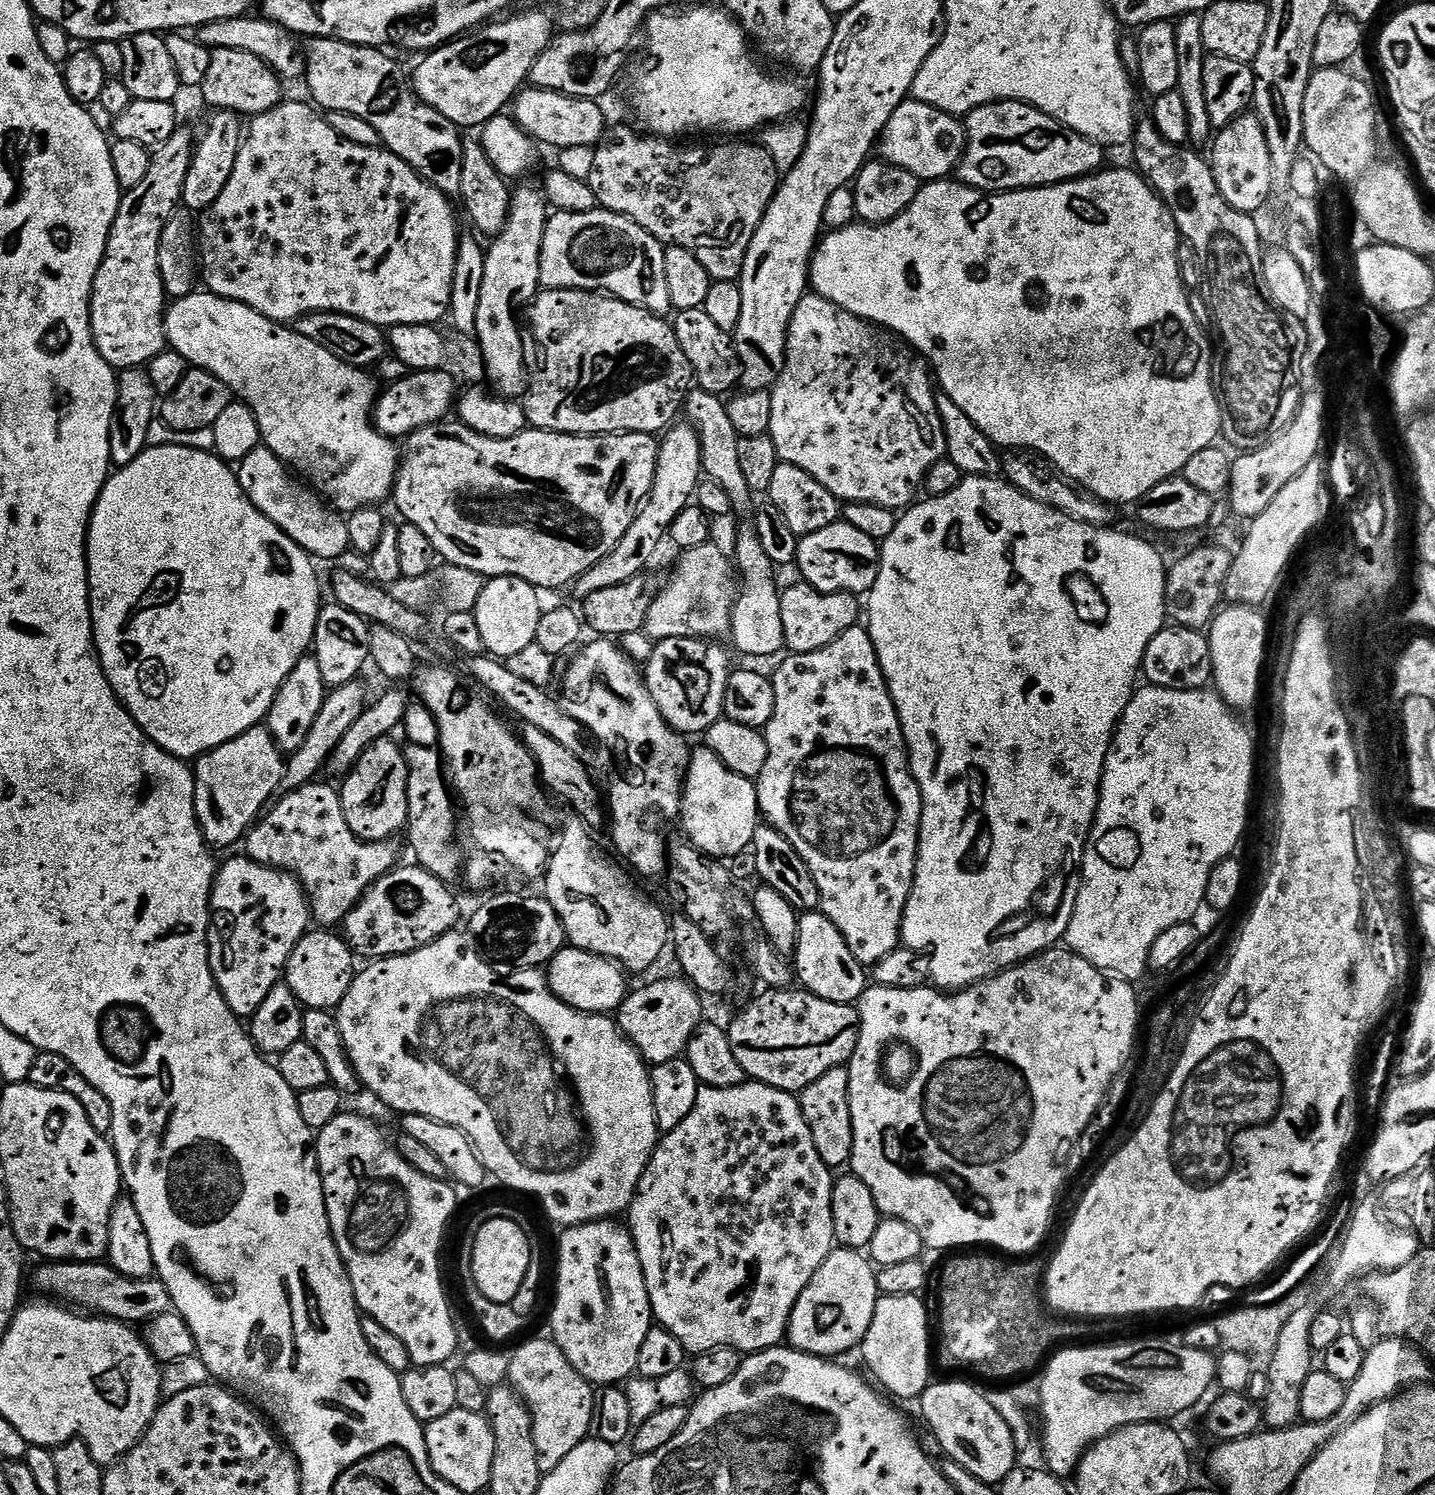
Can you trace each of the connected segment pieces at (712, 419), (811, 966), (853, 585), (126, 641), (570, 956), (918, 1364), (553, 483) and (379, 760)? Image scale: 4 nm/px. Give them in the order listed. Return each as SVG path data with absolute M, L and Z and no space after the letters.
M692 391L687 393L682 412L687 423L695 428L700 439L703 475L709 480L718 482L718 486L722 486L722 490L730 494L733 513L748 511L751 513L754 508L754 503L752 504L754 493L750 490L750 486L746 486L746 478L742 475L742 465L738 459L738 442L741 436L736 433L734 426L730 423L728 405L717 393Z
M820 910L801 915L794 953L794 973L803 991L826 998L826 1002L855 1005L866 987L865 965L850 954L850 946L846 946L846 938L842 938L838 926L834 926L834 922L830 922L830 918L826 918Z
M837 522L826 526L826 530L814 530L814 534L799 537L796 545L795 567L800 567L803 583L819 592L871 592L880 569L880 544L862 530Z
M158 446L157 448L145 448L134 462L117 467L109 475L104 488L100 491L100 497L96 503L96 508L92 512L92 521L88 523L88 600L92 603L92 634L96 638L96 653L100 656L100 665L104 668L106 678L110 686L116 692L120 703L127 708L130 715L138 722L138 726L144 731L151 740L164 748L171 756L179 756L185 762L195 761L197 758L207 756L209 752L214 751L218 746L238 738L246 730L257 727L267 717L268 712L272 709L272 703L276 700L278 690L282 682L298 666L298 662L313 647L316 638L316 620L320 616L322 599L320 600L320 584L316 581L316 568L313 557L309 556L304 549L289 538L274 522L270 522L268 516L263 516L255 506L246 498L246 494L240 485L240 477L235 471L232 472L227 463L221 460L219 456L212 452L203 452L202 450L190 450L186 446Z
M565 946L547 965L546 975L556 997L579 1012L615 1013L630 991L629 977L616 961L571 946Z
M881 1296L874 1306L874 1318L862 1345L864 1360L880 1382L879 1387L897 1401L915 1401L930 1383L928 1308L922 1301L920 1296Z
M441 422L420 428L407 437L408 449L403 449L400 458L400 469L396 472L396 487L394 501L396 508L404 515L403 519L409 524L418 526L426 538L434 546L437 557L441 561L462 566L466 570L474 570L485 578L494 576L513 576L530 582L538 590L544 588L564 588L571 585L590 566L594 566L602 558L606 558L622 542L626 530L640 513L642 505L647 501L658 462L660 449L657 437L646 432L621 432L602 436L567 436L564 432L542 432L525 430L514 438L490 438L477 432L471 432L465 424L459 422Z
M385 738L374 742L358 758L352 771L343 777L339 785L340 805L342 814L346 818L346 826L359 840L386 840L395 837L395 832L403 833L408 826L408 803L406 802L406 782L408 781L408 767L404 757L404 748L395 744L395 739Z

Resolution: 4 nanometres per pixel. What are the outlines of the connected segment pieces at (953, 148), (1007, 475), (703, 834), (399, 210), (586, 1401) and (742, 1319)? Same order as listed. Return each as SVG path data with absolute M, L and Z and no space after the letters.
M909 98L890 114L890 122L886 122L878 141L878 156L894 166L902 166L902 170L910 170L921 182L931 182L951 177L959 169L965 143L964 125L957 117Z
M1026 448L1008 450L1002 456L1002 476L1008 483L1013 484L1018 490L1022 490L1030 498L1074 518L1078 522L1108 526L1113 523L1113 505L1107 500L1100 500L1090 490L1086 490L1080 484L1075 484L1069 476L1057 470L1047 458L1037 456L1035 452L1029 452Z
M707 746L693 747L688 758L688 773L684 776L684 791L680 798L678 824L688 835L687 843L707 857L726 858L752 848L752 839L761 827L760 803L755 783L742 774L734 774Z
M296 100L289 104L288 101L281 102L261 116L251 117L249 124L252 125L249 128L247 125L238 158L234 162L234 174L230 174L226 190L218 194L218 202L214 202L214 206L210 206L198 220L199 263L202 265L203 287L215 296L250 306L266 319L277 322L294 322L298 317L311 312L341 312L378 324L385 330L390 330L395 324L439 325L439 320L449 315L454 262L462 235L462 229L456 225L453 201L432 184L427 184L409 164L402 162L402 158L398 158L387 148L358 146L342 138L328 125L327 119L311 103L308 104L299 104Z
M545 1338L519 1344L515 1345L516 1353L513 1351L510 1356L507 1383L524 1399L524 1405L532 1415L534 1450L538 1450L541 1473L553 1472L574 1446L589 1439L597 1393L594 1385L570 1366L566 1354L555 1340Z
M745 1082L738 1086L730 1086L729 1088L709 1088L702 1086L698 1090L698 1098L694 1102L694 1110L690 1110L690 1114L686 1114L686 1118L678 1126L674 1126L674 1130L663 1133L659 1137L654 1154L648 1160L646 1170L642 1174L642 1178L638 1182L638 1190L636 1197L632 1199L632 1207L626 1213L626 1224L632 1233L632 1241L636 1244L638 1250L638 1258L642 1262L642 1270L646 1278L646 1290L650 1298L650 1306L652 1307L652 1315L655 1323L659 1327L670 1330L670 1334L674 1334L674 1338L678 1338L678 1342L682 1342L685 1353L699 1354L706 1350L714 1350L718 1346L730 1346L737 1348L741 1354L751 1354L753 1352L765 1352L767 1348L775 1348L785 1339L788 1331L788 1323L790 1322L790 1314L794 1310L794 1306L798 1302L798 1298L802 1294L802 1290L806 1290L806 1286L810 1286L810 1278L814 1278L814 1274L818 1274L818 1266L822 1266L822 1262L826 1262L826 1258L831 1254L836 1244L836 1235L834 1234L834 1222L832 1221L832 1186L834 1183L834 1172L826 1166L826 1162L822 1162L822 1157L818 1154L818 1150L814 1150L814 1138L810 1134L810 1126L806 1126L806 1118L800 1109L799 1099L791 1092L783 1092L769 1084L757 1084L755 1082Z

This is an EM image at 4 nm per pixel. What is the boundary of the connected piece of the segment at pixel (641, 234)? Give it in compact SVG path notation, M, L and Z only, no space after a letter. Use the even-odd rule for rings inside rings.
M553 211L548 217L546 234L542 238L540 255L540 288L579 288L582 292L599 292L616 299L644 308L661 318L673 311L670 290L666 286L666 266L664 265L665 245L655 240L642 226L638 226L625 216L613 212Z

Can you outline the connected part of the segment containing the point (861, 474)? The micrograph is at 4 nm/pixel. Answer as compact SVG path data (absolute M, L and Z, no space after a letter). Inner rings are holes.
M806 294L798 302L798 306L790 318L784 365L780 371L780 377L777 378L770 391L772 401L770 402L768 435L772 437L781 461L798 466L798 470L806 470L806 474L810 474L810 478L822 482L822 486L826 486L826 490L830 490L830 494L834 494L841 502L877 504L893 510L907 509L917 499L916 491L919 488L921 491L922 485L927 481L929 470L937 462L945 459L948 450L946 434L942 426L942 418L938 414L937 389L934 387L929 365L921 359L915 348L901 340L895 332L889 332L887 328L879 324L872 324L868 320L858 318L854 314L842 310L842 306L836 306L834 302L821 296Z

